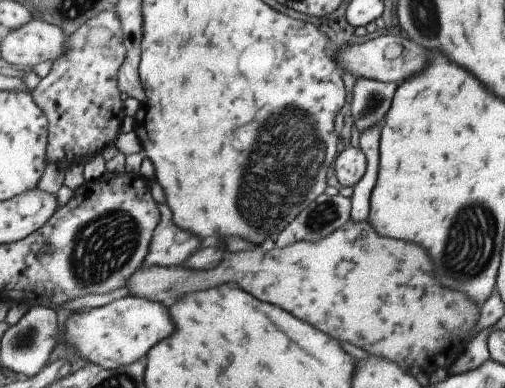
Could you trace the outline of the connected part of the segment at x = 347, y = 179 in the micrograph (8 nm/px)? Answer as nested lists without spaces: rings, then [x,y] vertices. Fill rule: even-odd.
[[[347,146],[336,156],[331,172],[336,174],[340,187],[354,187],[366,168],[364,154],[358,148]]]

